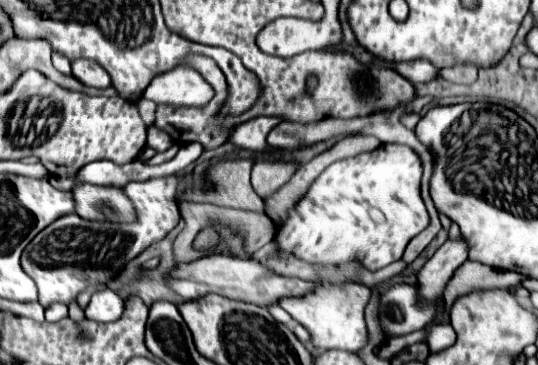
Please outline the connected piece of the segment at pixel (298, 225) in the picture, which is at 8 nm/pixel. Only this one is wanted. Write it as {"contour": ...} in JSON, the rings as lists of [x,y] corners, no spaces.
{"contour":[[[382,144],[374,152],[358,154],[328,166],[322,176],[308,188],[306,196],[290,210],[288,220],[282,224],[276,240],[278,244],[292,252],[294,256],[320,262],[320,264],[338,264],[360,260],[368,270],[380,270],[402,258],[406,244],[420,234],[428,222],[428,210],[420,196],[422,182],[422,162],[420,156],[402,144]]]}

